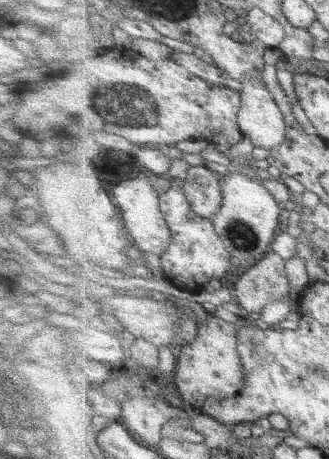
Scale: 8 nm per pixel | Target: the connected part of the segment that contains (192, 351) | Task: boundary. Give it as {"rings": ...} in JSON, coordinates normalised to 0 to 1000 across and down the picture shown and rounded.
{"rings":[[[641,688],[635,697],[608,708],[602,736],[562,756],[541,760],[541,806],[535,808],[532,837],[562,880],[587,895],[611,895],[632,867],[711,867],[723,865],[742,841],[742,795],[723,763],[723,728],[729,708],[711,706],[678,693]]]}

